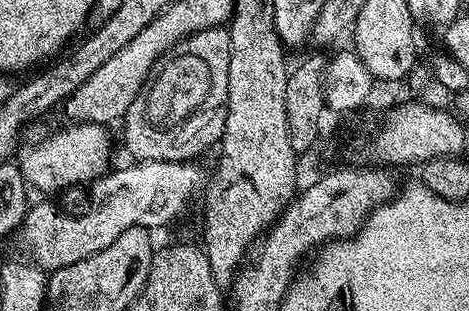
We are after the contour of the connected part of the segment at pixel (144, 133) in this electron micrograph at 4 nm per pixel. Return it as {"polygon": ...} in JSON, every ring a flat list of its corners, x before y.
{"polygon":[[215,26,209,30,203,30,197,34,191,34,188,38,183,38,173,50,167,50,160,57,152,73,148,79,144,81,144,85,140,87,138,96,130,104,130,108,124,114,122,125,124,125,124,146,133,154,133,159,142,162,190,162,199,159,199,154,203,150,208,150,217,145,224,131,226,124,226,116,228,115,228,69,230,68,230,36,227,29]]}

